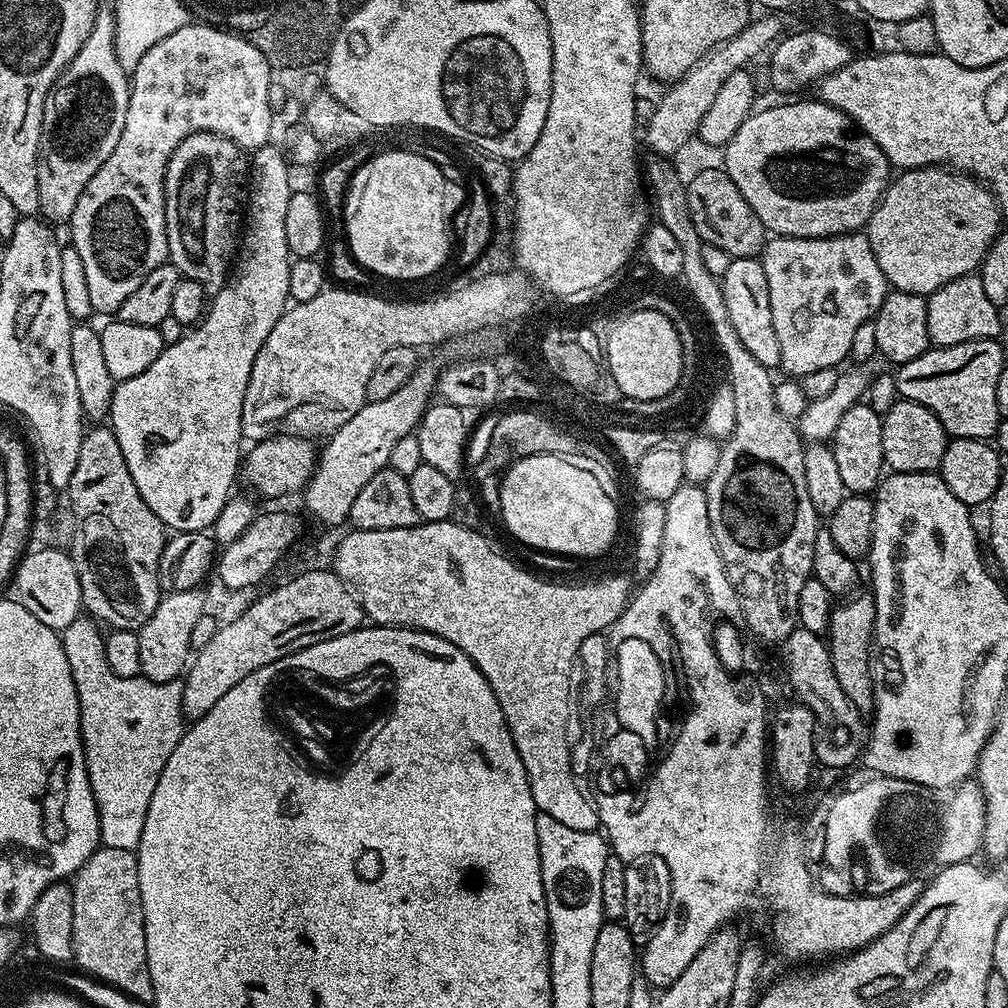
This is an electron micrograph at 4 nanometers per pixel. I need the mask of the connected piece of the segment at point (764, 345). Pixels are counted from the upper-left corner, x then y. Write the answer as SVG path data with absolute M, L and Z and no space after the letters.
M733 258L726 274L720 280L722 294L726 302L726 314L730 318L730 326L734 326L734 334L742 340L742 346L750 350L762 366L769 370L780 368L780 351L778 350L778 334L774 334L774 318L770 314L770 298L766 286L766 270L763 263L756 258Z

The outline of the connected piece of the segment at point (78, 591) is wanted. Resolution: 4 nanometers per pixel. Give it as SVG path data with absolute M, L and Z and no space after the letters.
M60 548L26 551L16 567L10 588L16 591L15 603L30 610L30 614L34 614L34 618L38 618L42 626L63 630L70 626L70 622L81 619L84 607L82 586L78 582L78 570L74 570L74 562L65 549L64 552Z

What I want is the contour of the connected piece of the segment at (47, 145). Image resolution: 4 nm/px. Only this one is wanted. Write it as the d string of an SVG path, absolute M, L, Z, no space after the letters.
M111 11L96 13L90 38L82 42L82 50L78 50L62 74L58 74L44 103L38 202L39 215L53 225L67 225L71 221L86 182L90 182L102 162L114 154L114 146L118 146L118 138L122 138L122 126L126 126L130 76L116 57L115 29L116 18Z

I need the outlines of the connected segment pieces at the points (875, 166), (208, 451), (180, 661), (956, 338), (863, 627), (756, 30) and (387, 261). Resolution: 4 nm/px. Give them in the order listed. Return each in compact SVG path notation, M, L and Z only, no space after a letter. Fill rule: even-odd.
M804 98L793 99L796 100L793 104L776 104L773 108L762 109L761 112L759 109L747 116L742 122L742 126L738 126L738 134L734 134L732 141L723 149L722 167L734 182L734 186L738 186L738 190L742 190L742 198L746 198L746 202L750 202L754 214L758 214L758 218L769 233L778 236L797 236L798 238L822 238L823 236L845 236L848 232L859 232L867 225L868 219L874 214L876 207L880 205L884 191L893 179L894 169L888 163L884 151L870 137L857 131L852 121L848 119L848 115L842 110L825 104L819 98L800 99Z
M273 146L255 149L250 160L250 191L242 216L242 235L228 281L216 291L199 324L185 331L178 342L165 346L162 354L150 362L142 374L119 381L112 393L110 427L129 467L138 493L165 529L174 532L198 532L211 529L222 506L233 495L242 468L242 402L250 382L250 370L262 342L274 330L274 322L289 307L290 266L293 257L286 242L286 206L292 190L287 177L289 161Z
M199 587L187 588L181 592L172 590L161 595L158 610L150 614L148 621L138 630L138 654L142 658L140 675L150 682L161 684L180 680L190 663L191 635L193 627L206 612L204 596Z
M979 275L963 276L954 278L954 282L946 282L946 286L927 297L927 302L928 338L935 347L958 346L971 340L994 340L1001 335L1001 309L990 302L990 298L986 298Z
M871 591L859 592L841 599L833 607L826 643L830 662L834 666L834 678L838 678L838 686L842 686L842 694L846 694L846 698L855 706L857 713L868 714L873 711L872 672L870 667L868 668L868 659L871 658L872 652L874 653L876 598Z
M760 14L757 18L749 19L748 24L734 38L726 42L717 44L707 56L704 56L691 68L685 76L680 77L671 85L672 88L664 97L656 100L654 118L646 125L642 132L642 140L648 143L650 153L657 157L672 158L675 152L687 142L695 137L700 131L700 123L706 110L710 110L714 97L718 95L722 82L734 74L734 70L748 68L751 60L759 52L767 53L775 45L785 31L784 24L779 15ZM784 28L784 29L783 29Z
M380 152L367 160L354 174L348 195L344 198L344 230L348 237L348 247L352 255L369 273L377 272L380 276L389 276L392 280L420 280L431 272L436 272L448 260L448 212L444 209L444 195L450 192L450 186L444 180L442 170L430 158L417 152Z

